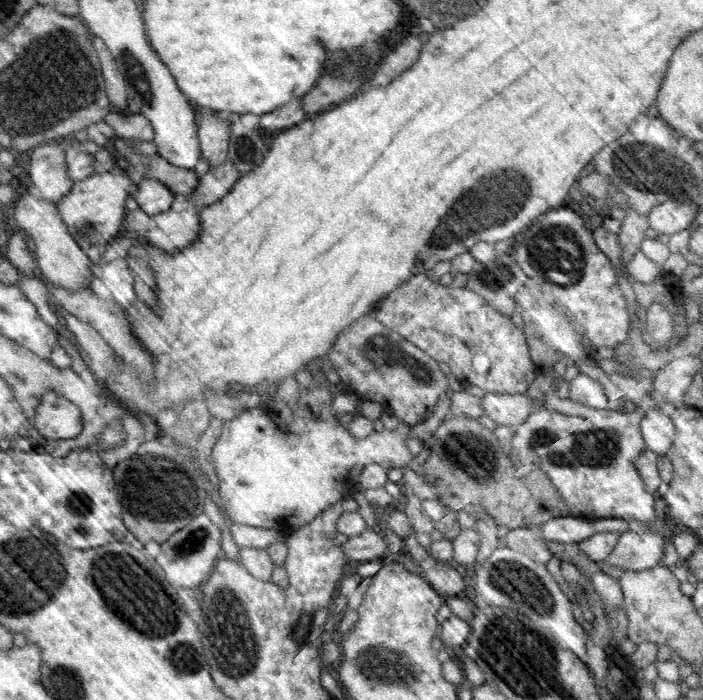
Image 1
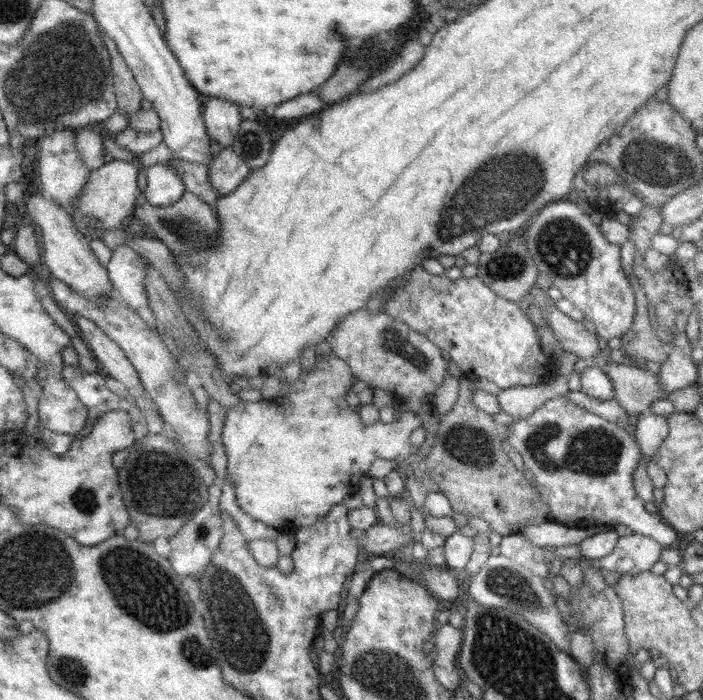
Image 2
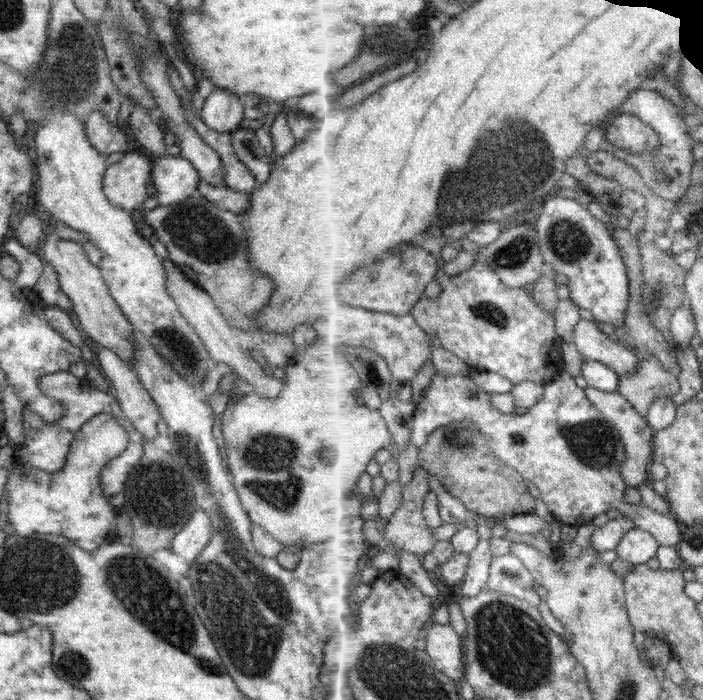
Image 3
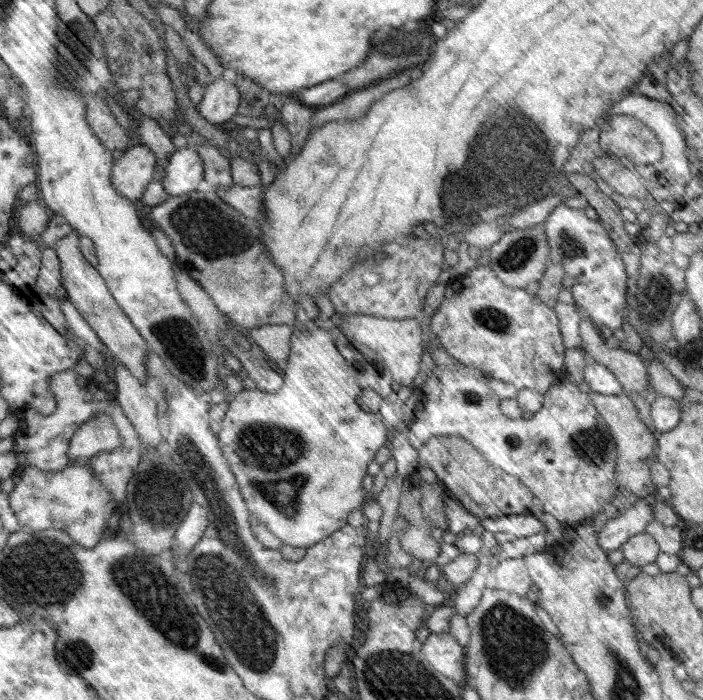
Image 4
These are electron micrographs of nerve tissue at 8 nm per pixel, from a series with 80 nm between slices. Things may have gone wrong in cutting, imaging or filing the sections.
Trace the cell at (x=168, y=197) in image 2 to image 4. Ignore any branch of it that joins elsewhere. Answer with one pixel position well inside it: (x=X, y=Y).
(x=183, y=173)

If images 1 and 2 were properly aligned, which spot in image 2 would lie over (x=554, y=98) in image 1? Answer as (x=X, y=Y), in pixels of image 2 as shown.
(x=561, y=92)

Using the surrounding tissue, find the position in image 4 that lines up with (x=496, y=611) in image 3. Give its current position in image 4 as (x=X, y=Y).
(x=496, y=616)

